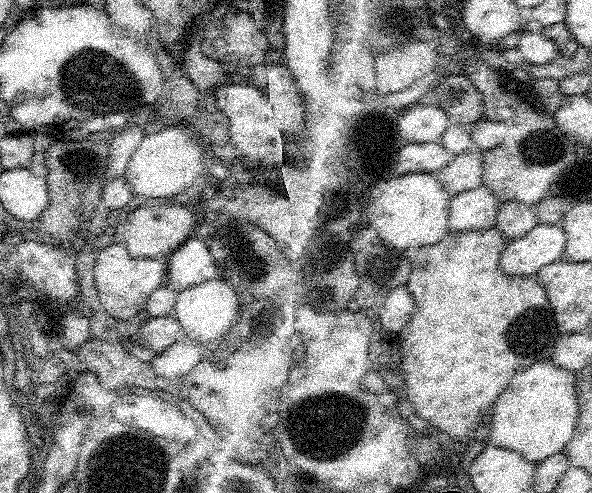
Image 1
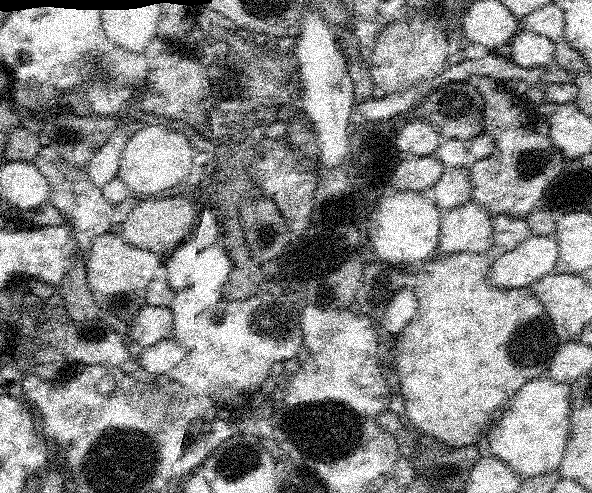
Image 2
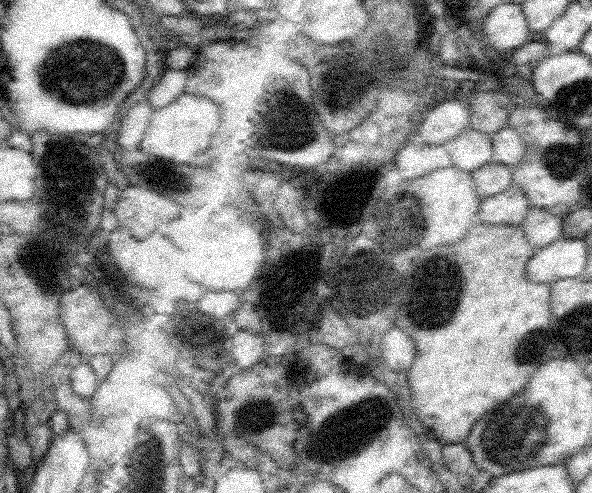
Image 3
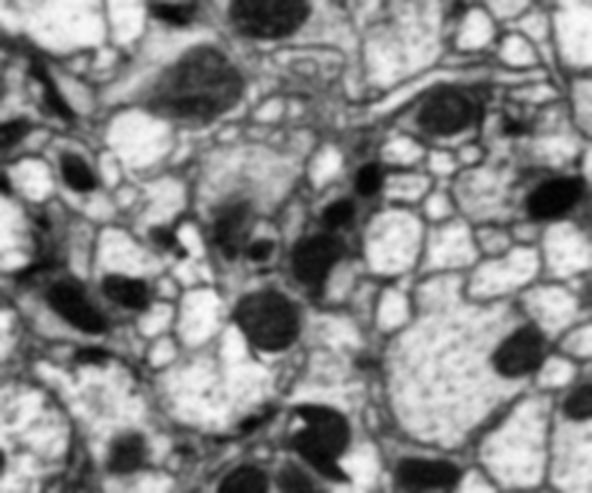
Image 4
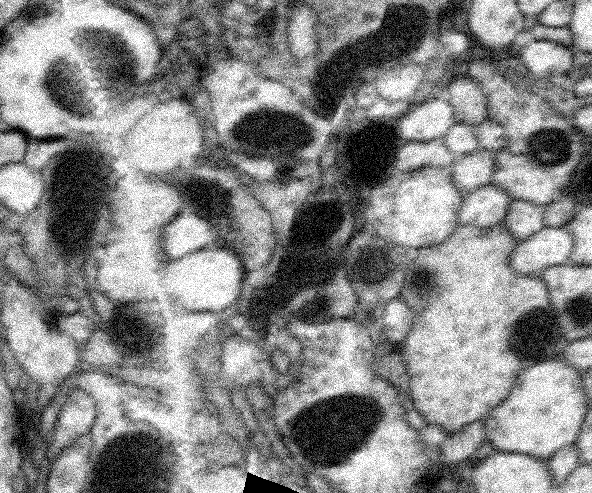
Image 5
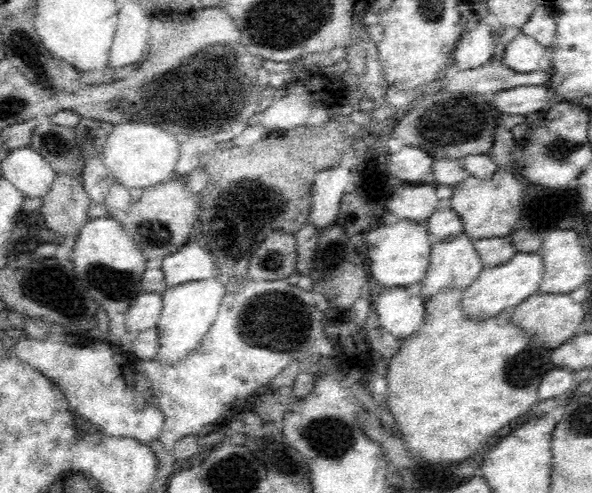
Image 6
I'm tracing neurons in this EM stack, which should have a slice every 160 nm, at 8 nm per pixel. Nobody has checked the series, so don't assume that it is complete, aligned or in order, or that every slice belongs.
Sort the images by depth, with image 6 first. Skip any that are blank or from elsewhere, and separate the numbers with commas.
6, 4, 2, 1, 5, 3

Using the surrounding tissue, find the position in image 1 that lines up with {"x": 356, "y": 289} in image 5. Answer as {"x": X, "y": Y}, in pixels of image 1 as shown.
{"x": 355, "y": 286}

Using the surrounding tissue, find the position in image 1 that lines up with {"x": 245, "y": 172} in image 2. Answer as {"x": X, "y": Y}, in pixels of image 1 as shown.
{"x": 243, "y": 215}

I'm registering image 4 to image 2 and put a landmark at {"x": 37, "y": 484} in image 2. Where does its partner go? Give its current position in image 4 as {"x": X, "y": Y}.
{"x": 47, "y": 476}

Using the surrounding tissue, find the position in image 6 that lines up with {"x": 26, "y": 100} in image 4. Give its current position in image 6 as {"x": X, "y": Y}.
{"x": 17, "y": 91}

